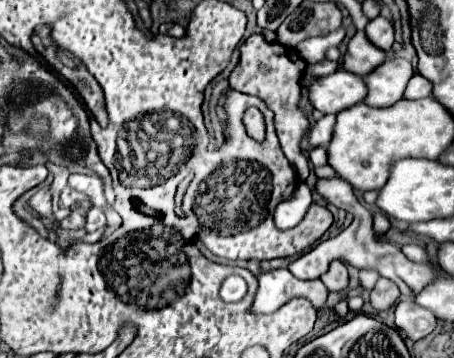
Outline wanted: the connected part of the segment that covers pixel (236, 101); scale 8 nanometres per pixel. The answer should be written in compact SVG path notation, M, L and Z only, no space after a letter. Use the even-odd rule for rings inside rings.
M230 92L230 98L226 98L226 110L232 112L234 118L242 118L244 110L250 106L260 108L262 114L268 110L268 106L258 96L250 96L250 94L242 94L242 92Z

